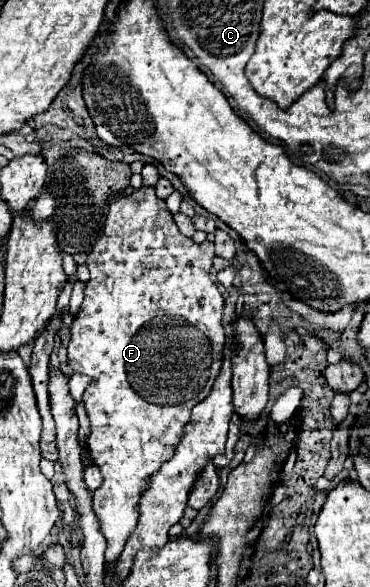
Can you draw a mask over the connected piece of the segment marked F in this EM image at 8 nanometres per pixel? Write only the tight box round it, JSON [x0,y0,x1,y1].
[68,187,226,563]

